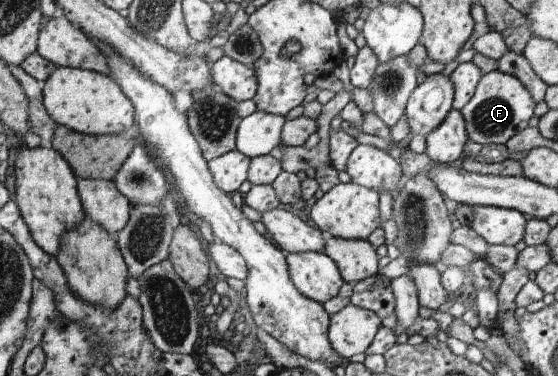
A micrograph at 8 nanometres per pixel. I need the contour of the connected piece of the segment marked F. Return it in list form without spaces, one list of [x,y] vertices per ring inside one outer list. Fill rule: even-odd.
[[[492,70],[483,74],[474,95],[461,109],[468,137],[482,145],[505,144],[510,137],[524,131],[534,115],[535,99],[528,88],[516,77]]]

